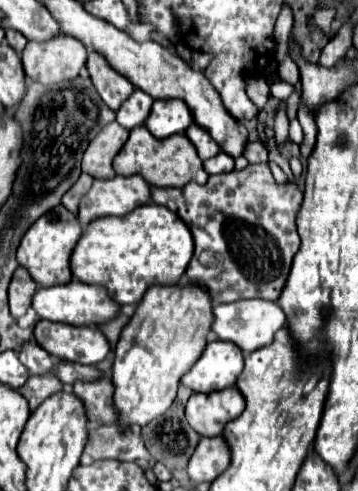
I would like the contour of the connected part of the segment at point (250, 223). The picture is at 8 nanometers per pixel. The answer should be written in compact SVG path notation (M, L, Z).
M250 164L246 166L244 170L232 170L232 172L226 172L226 174L216 174L216 176L210 176L208 182L204 186L200 184L186 184L184 188L156 188L152 186L152 200L160 206L166 206L170 208L174 214L178 214L184 224L190 228L192 232L192 238L194 238L194 256L186 268L186 276L190 278L190 282L194 284L202 284L210 290L210 296L212 296L212 302L214 304L222 304L222 302L236 302L236 300L242 300L242 298L262 298L262 300L270 300L270 302L278 302L278 296L282 294L282 288L286 284L286 276L292 268L292 258L294 254L298 252L298 246L300 246L300 238L298 238L298 232L296 232L296 216L298 216L298 208L302 206L302 190L296 186L296 182L288 180L286 184L278 184L268 168L268 164Z

